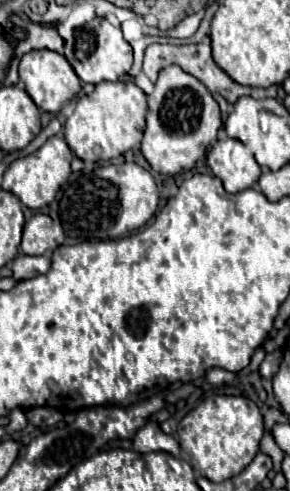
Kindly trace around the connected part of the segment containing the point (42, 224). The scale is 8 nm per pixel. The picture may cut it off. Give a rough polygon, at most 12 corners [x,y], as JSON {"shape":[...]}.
{"shape":[[37,213],[23,227],[21,251],[45,255],[63,243],[63,229]]}

